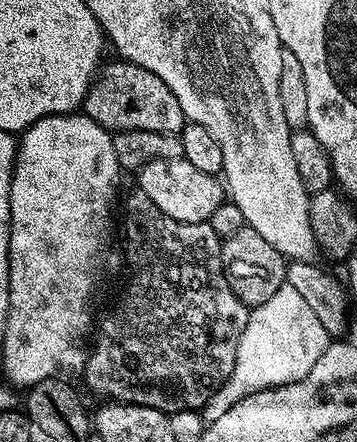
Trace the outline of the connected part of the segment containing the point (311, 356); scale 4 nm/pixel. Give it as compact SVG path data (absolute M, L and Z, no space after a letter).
M285 283L281 289L274 291L266 303L255 306L248 314L246 331L242 331L242 339L238 343L238 355L234 359L234 371L230 371L230 379L214 391L211 399L204 404L202 416L205 422L218 419L218 415L226 415L234 403L243 397L257 393L263 389L277 389L295 381L301 381L322 359L330 336L322 327L309 304L298 295L294 287Z

